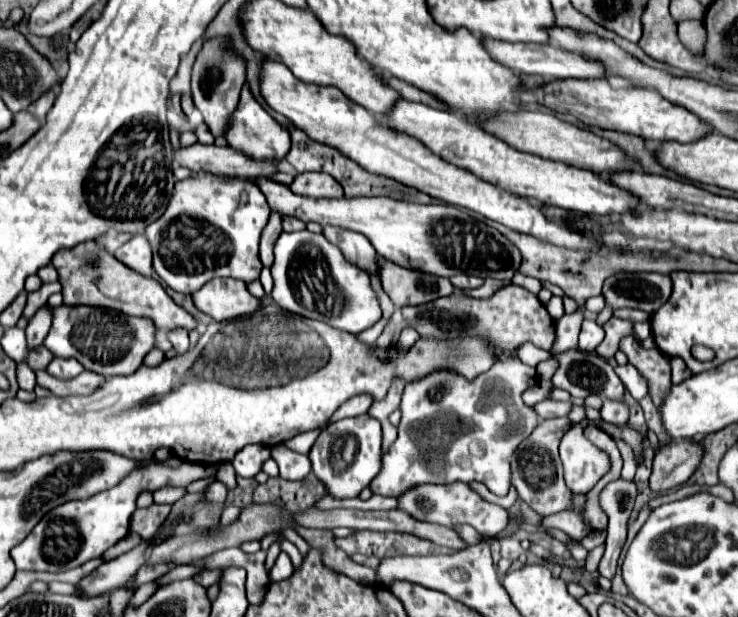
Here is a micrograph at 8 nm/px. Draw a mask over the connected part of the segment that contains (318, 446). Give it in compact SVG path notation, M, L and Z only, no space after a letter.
M362 414L356 418L344 418L332 422L324 428L314 442L308 458L312 462L312 472L326 486L326 492L334 498L356 498L374 476L380 472L380 450L382 432L380 422L370 414Z

